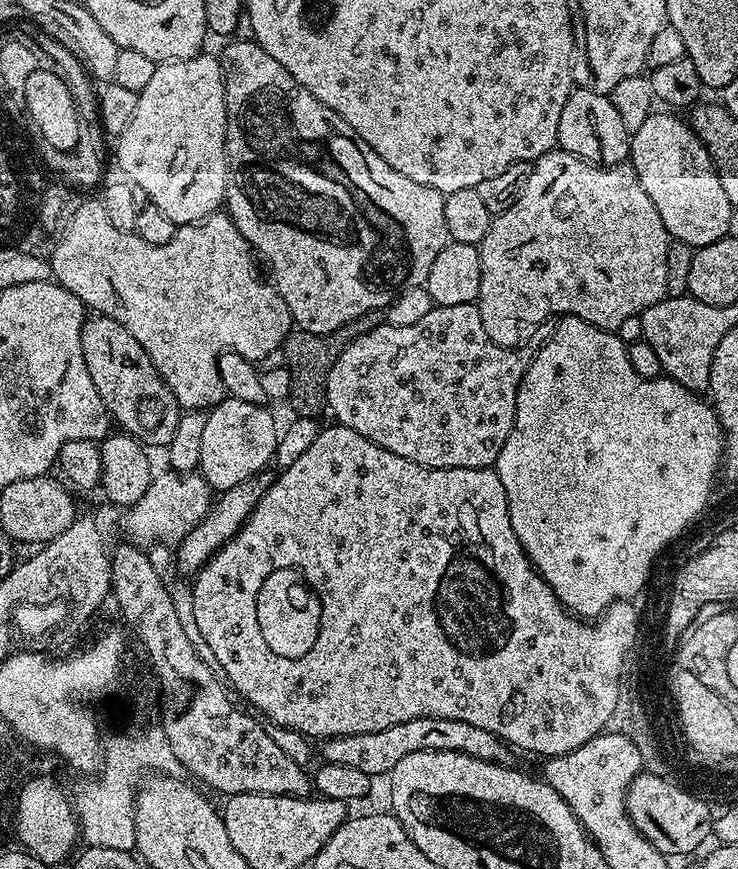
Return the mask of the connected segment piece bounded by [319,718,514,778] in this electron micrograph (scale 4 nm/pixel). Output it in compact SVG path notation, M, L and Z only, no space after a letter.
M410 718L410 722L398 722L398 726L386 726L381 732L370 734L346 734L345 736L333 736L325 739L320 748L320 760L325 764L341 764L342 766L354 766L354 770L362 770L362 774L373 778L387 777L406 758L406 754L418 754L419 752L461 752L467 756L473 756L479 760L485 760L491 764L513 763L513 749L507 740L490 730L482 730L482 726L470 726L470 722L458 722L458 718Z

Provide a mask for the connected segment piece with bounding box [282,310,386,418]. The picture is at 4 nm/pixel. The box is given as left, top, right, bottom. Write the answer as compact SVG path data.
M370 310L330 334L310 334L299 330L289 332L282 345L282 357L284 356L283 363L290 370L290 394L287 403L292 404L296 416L316 418L320 411L325 411L328 403L328 375L334 362L338 362L338 354L342 354L342 350L346 350L346 346L350 346L354 338L385 323L384 315L381 310Z

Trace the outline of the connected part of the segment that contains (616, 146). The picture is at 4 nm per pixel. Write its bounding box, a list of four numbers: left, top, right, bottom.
[556,87,630,166]

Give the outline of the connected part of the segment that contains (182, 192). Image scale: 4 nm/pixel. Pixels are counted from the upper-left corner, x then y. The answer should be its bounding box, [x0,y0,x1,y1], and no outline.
[114,54,228,226]

